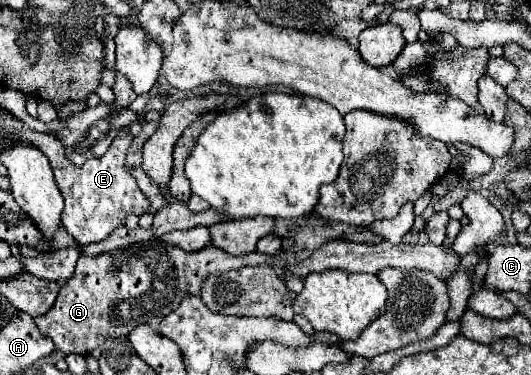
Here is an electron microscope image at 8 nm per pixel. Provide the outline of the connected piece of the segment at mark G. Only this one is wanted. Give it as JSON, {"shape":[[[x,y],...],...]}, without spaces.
{"shape":[[[149,239],[149,241],[135,243],[131,247],[113,249],[113,251],[95,255],[95,257],[83,255],[83,257],[79,257],[71,279],[59,289],[59,295],[57,295],[53,307],[45,315],[35,317],[35,325],[41,329],[43,335],[53,339],[55,349],[59,349],[61,353],[89,355],[93,349],[103,349],[103,343],[111,337],[127,337],[129,331],[133,327],[137,327],[139,323],[151,323],[153,327],[159,329],[159,323],[165,319],[165,315],[169,315],[173,309],[177,309],[177,305],[187,295],[201,297],[201,287],[203,287],[203,281],[207,279],[207,275],[227,273],[231,269],[241,269],[247,265],[269,265],[279,275],[279,279],[285,281],[285,275],[283,275],[285,261],[281,259],[281,255],[261,255],[255,251],[255,253],[237,257],[237,255],[225,253],[223,249],[217,249],[215,245],[207,245],[199,251],[189,253],[189,251],[183,251],[161,239]]]}

